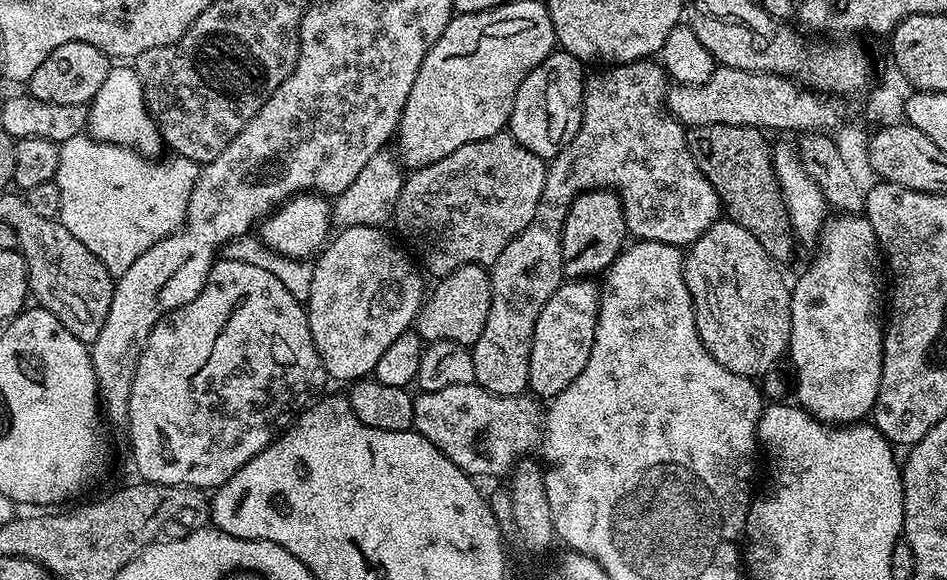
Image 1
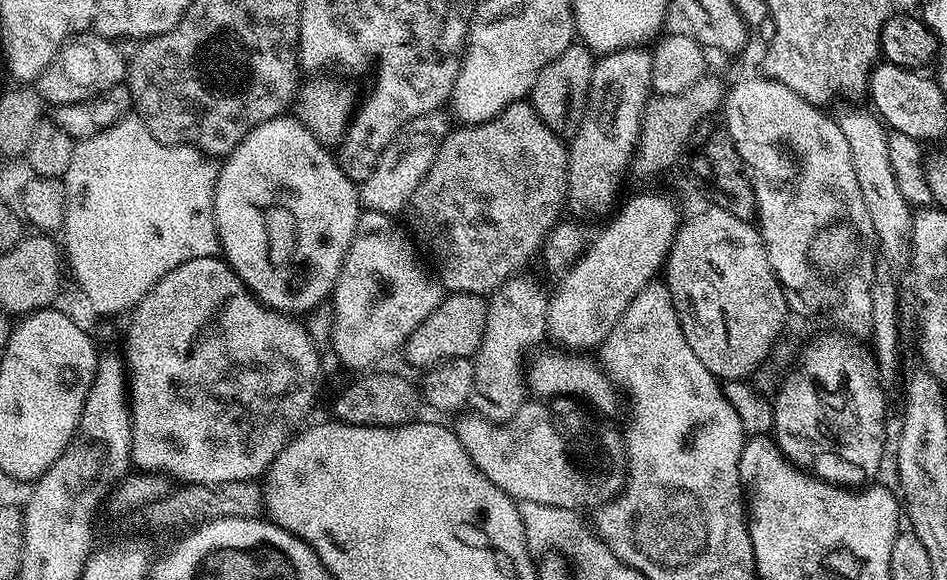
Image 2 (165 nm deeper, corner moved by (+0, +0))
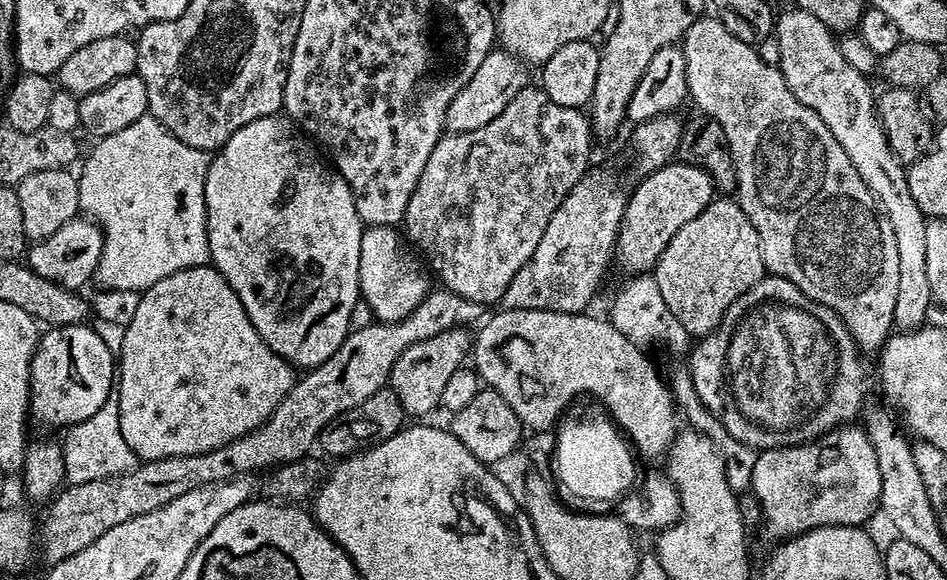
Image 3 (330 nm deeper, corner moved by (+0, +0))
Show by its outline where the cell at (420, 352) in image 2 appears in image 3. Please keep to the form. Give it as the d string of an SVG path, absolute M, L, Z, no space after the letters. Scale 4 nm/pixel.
M467 327L451 328L442 330L442 334L434 334L434 338L422 338L414 342L414 346L402 350L398 362L392 367L390 387L394 394L398 394L405 417L428 418L435 408L441 407L442 390L454 370L465 367L473 343L473 333Z

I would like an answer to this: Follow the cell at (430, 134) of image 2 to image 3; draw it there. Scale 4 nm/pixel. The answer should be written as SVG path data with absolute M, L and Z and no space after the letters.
M493 50L482 58L482 66L474 70L474 78L458 90L454 102L450 102L450 110L446 112L445 129L449 133L469 132L470 130L479 130L486 126L486 122L494 122L510 102L526 87L529 87L528 80L529 65L525 64L518 56L513 56L510 52L503 50Z

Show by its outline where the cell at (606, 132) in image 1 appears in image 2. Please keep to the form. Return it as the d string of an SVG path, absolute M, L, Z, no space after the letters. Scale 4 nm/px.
M528 275L512 276L492 293L488 300L486 330L472 360L474 390L471 411L486 420L493 420L495 424L514 418L514 414L518 414L520 407L526 403L526 380L522 375L524 352L531 353L537 347L535 344L548 336L549 293L544 292L543 286Z

